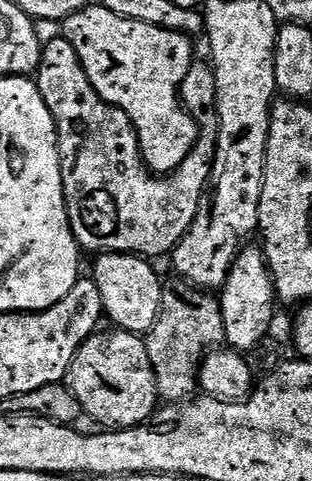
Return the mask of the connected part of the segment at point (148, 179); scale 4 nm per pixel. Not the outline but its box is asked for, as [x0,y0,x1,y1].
[34,37,220,257]

